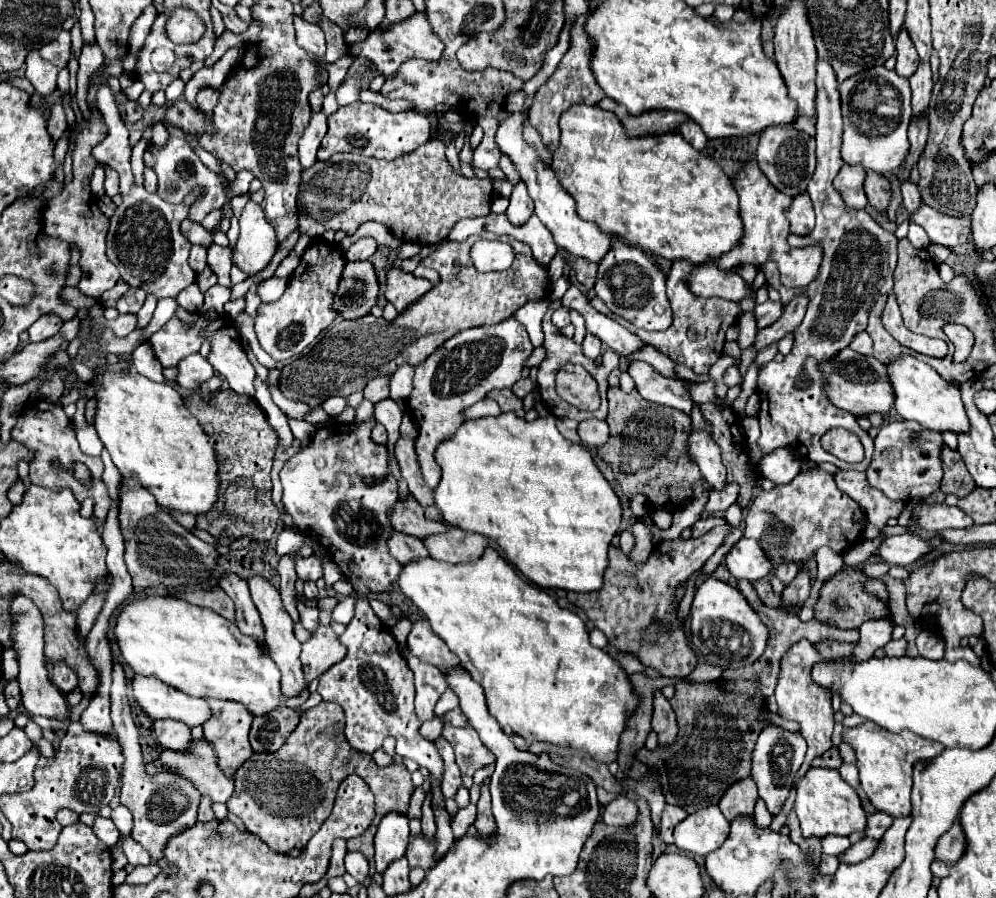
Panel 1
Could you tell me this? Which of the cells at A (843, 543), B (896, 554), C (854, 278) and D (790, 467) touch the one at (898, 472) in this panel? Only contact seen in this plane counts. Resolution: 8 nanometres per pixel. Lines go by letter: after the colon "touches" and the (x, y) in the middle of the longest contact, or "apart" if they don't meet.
A: apart
B: apart
C: touches (869, 463)
D: apart

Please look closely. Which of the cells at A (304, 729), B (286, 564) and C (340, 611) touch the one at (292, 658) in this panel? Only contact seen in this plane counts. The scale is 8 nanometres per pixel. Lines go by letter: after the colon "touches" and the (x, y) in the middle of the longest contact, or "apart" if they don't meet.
A: apart
B: touches (284, 606)
C: apart

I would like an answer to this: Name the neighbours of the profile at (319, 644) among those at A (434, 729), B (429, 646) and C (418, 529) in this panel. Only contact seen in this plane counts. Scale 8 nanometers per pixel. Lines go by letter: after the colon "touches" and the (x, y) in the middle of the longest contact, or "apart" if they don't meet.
A: apart
B: apart
C: apart

